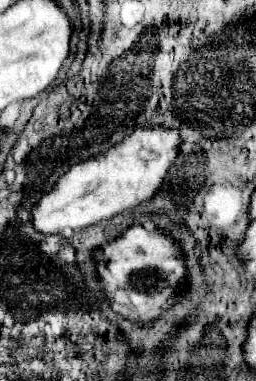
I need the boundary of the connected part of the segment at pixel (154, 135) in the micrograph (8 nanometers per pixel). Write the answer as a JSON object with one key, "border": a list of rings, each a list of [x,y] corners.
{"border":[[[135,128],[129,136],[121,140],[121,144],[109,148],[107,152],[89,158],[87,162],[71,166],[71,170],[57,180],[53,190],[39,202],[39,206],[33,208],[33,224],[39,232],[43,234],[69,234],[69,232],[79,232],[91,224],[105,222],[125,210],[131,210],[139,206],[141,202],[147,202],[149,198],[155,196],[159,190],[169,166],[177,160],[179,156],[179,132],[177,130],[165,130],[165,128]]]}

